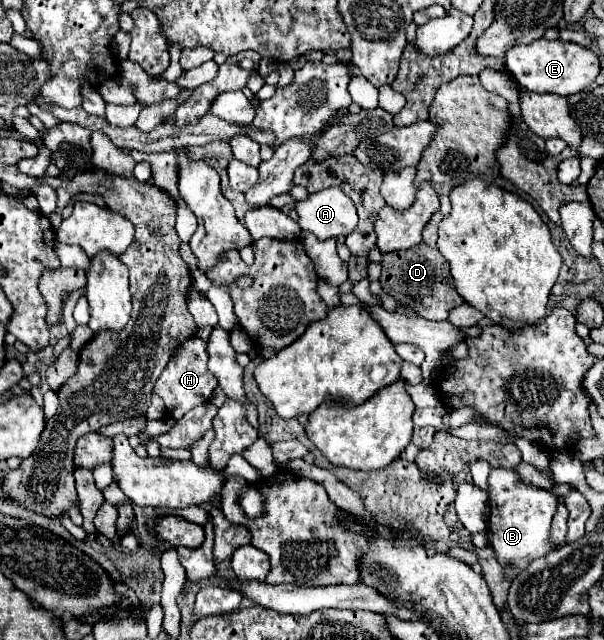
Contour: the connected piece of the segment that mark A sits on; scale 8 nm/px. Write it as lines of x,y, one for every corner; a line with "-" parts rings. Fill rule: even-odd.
338,187
312,193
308,199
296,203
300,227
312,231
318,239
350,235
356,229
358,215
352,199

